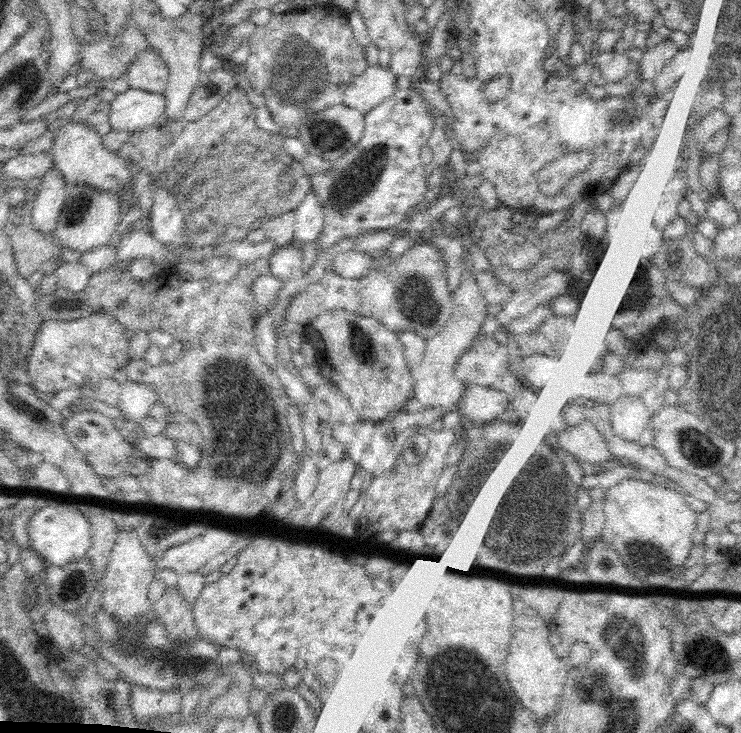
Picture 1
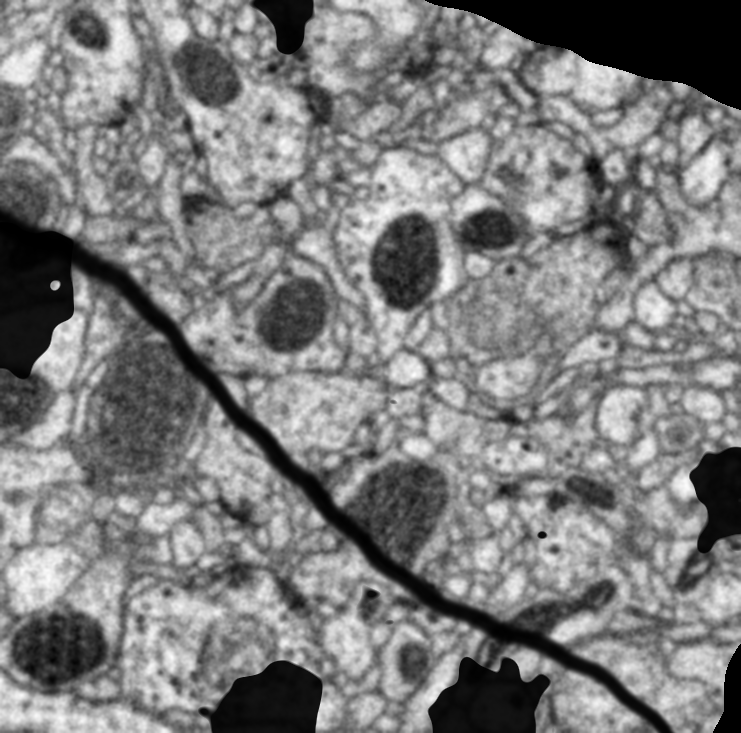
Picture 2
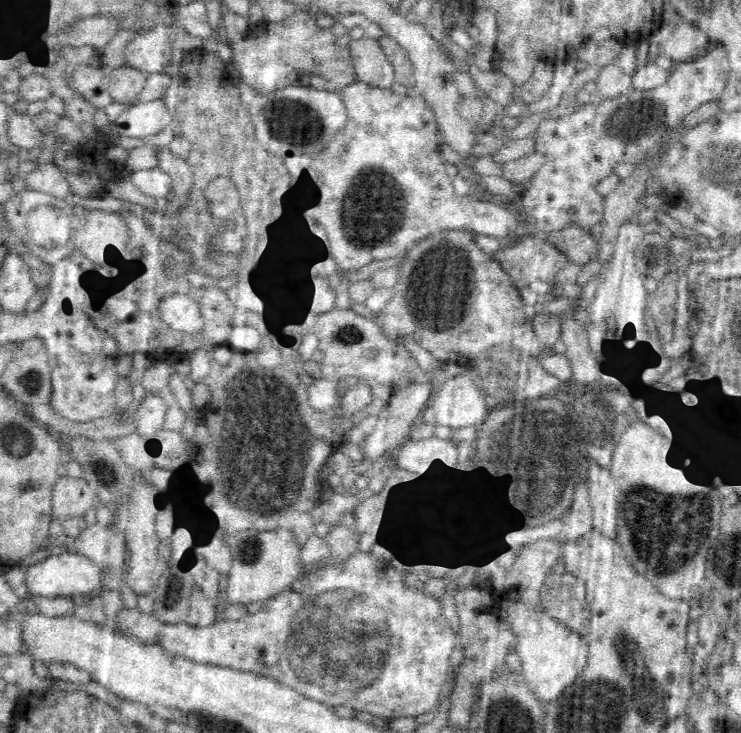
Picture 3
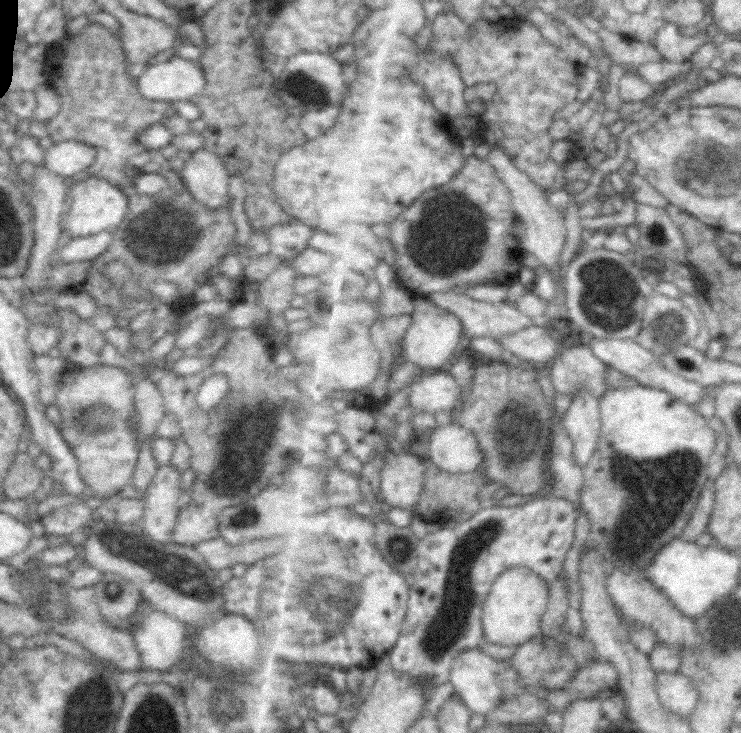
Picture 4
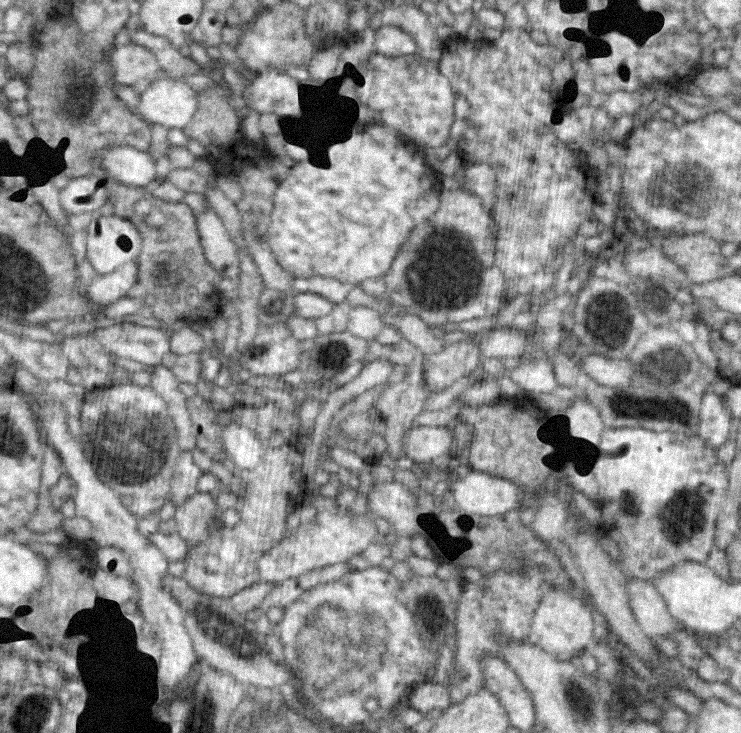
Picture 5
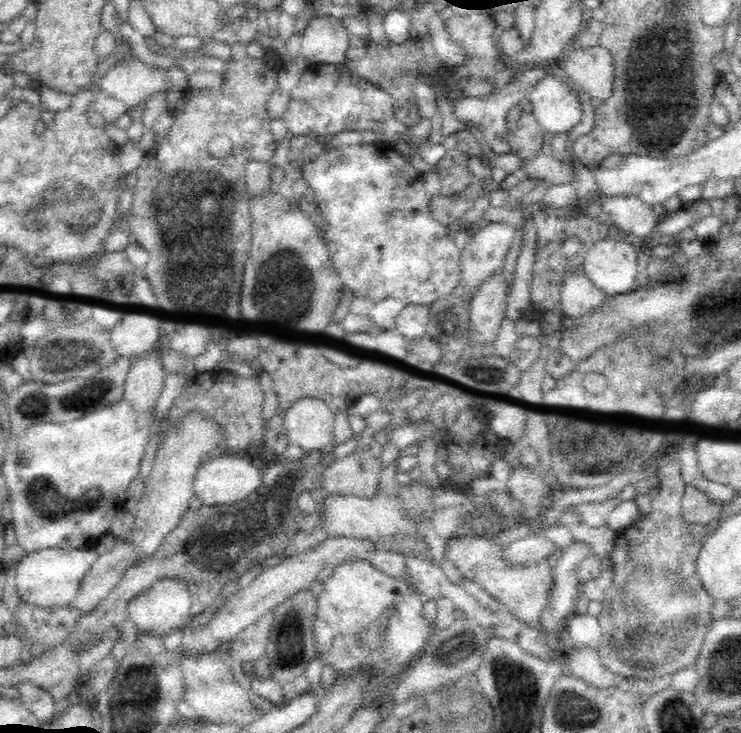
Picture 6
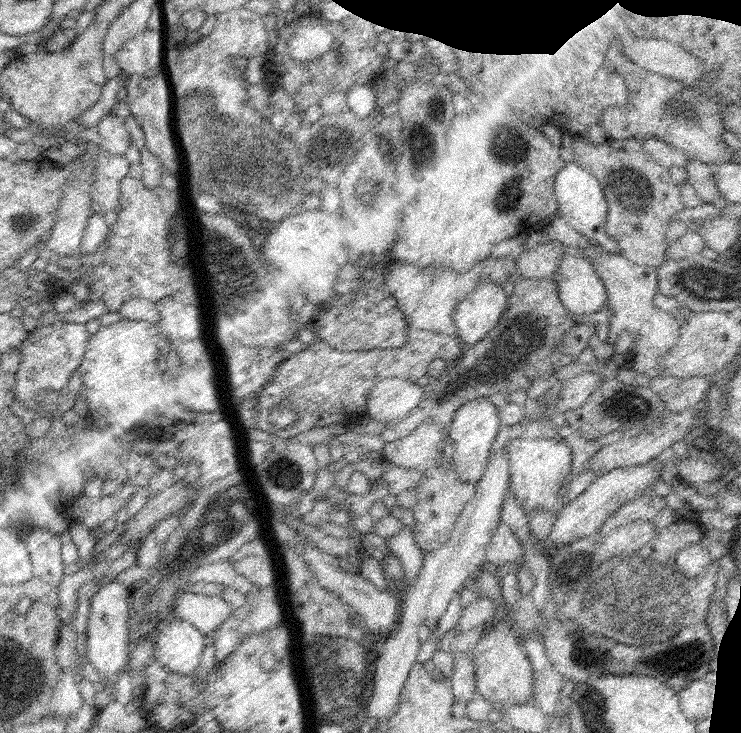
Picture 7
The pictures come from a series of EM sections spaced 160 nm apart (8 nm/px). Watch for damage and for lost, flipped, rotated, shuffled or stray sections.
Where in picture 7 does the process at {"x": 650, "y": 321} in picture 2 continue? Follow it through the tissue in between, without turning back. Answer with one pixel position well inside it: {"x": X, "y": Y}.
{"x": 7, "y": 559}

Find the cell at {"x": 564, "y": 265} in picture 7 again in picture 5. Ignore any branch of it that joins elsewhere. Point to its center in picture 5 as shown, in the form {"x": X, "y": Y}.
{"x": 563, "y": 625}

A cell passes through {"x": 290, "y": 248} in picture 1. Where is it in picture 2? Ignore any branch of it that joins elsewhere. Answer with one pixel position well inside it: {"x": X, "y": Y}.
{"x": 405, "y": 369}

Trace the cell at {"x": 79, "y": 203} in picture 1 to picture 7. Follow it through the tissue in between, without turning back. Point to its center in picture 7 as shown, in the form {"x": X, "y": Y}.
{"x": 179, "y": 646}

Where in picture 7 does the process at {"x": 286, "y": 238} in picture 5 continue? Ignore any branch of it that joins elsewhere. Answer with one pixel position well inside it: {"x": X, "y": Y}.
{"x": 121, "y": 379}

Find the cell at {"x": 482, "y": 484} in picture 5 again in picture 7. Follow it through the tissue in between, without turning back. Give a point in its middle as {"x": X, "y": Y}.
{"x": 477, "y": 315}

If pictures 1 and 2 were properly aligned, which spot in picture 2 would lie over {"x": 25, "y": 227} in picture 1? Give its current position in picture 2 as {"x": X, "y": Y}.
{"x": 664, "y": 451}

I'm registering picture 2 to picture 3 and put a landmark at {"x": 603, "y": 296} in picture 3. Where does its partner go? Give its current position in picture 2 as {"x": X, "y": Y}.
{"x": 139, "y": 257}

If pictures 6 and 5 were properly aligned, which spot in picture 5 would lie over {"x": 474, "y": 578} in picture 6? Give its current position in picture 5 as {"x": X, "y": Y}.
{"x": 249, "y": 589}

